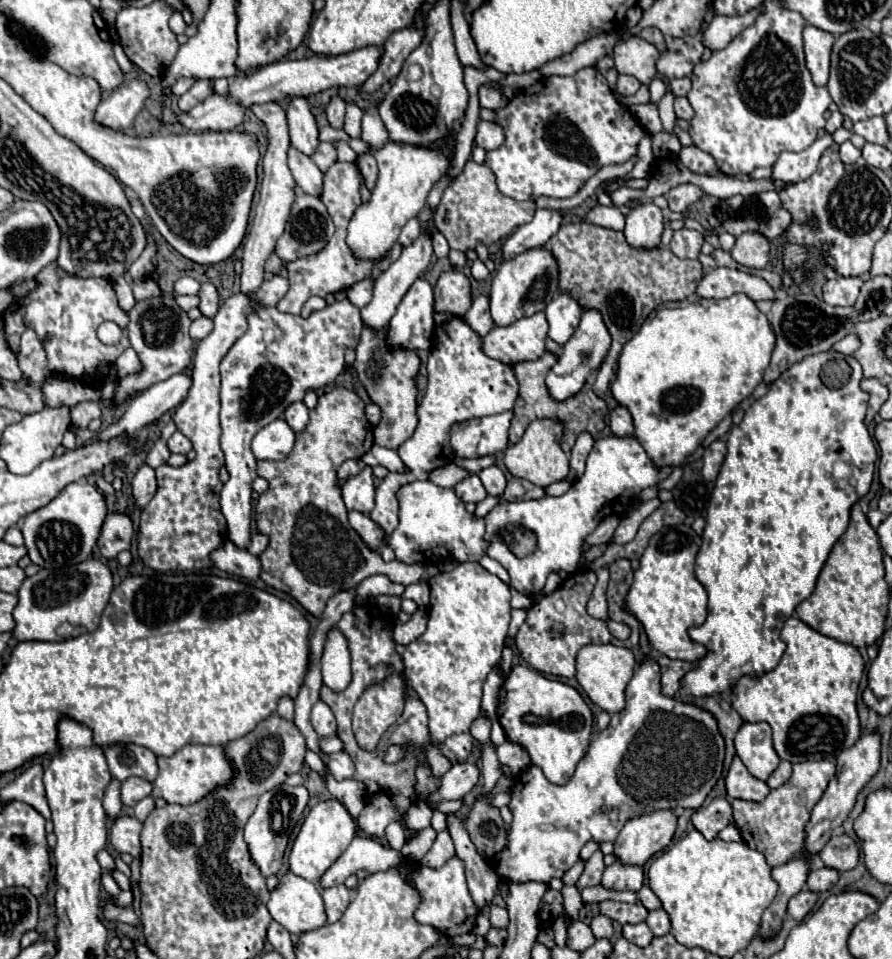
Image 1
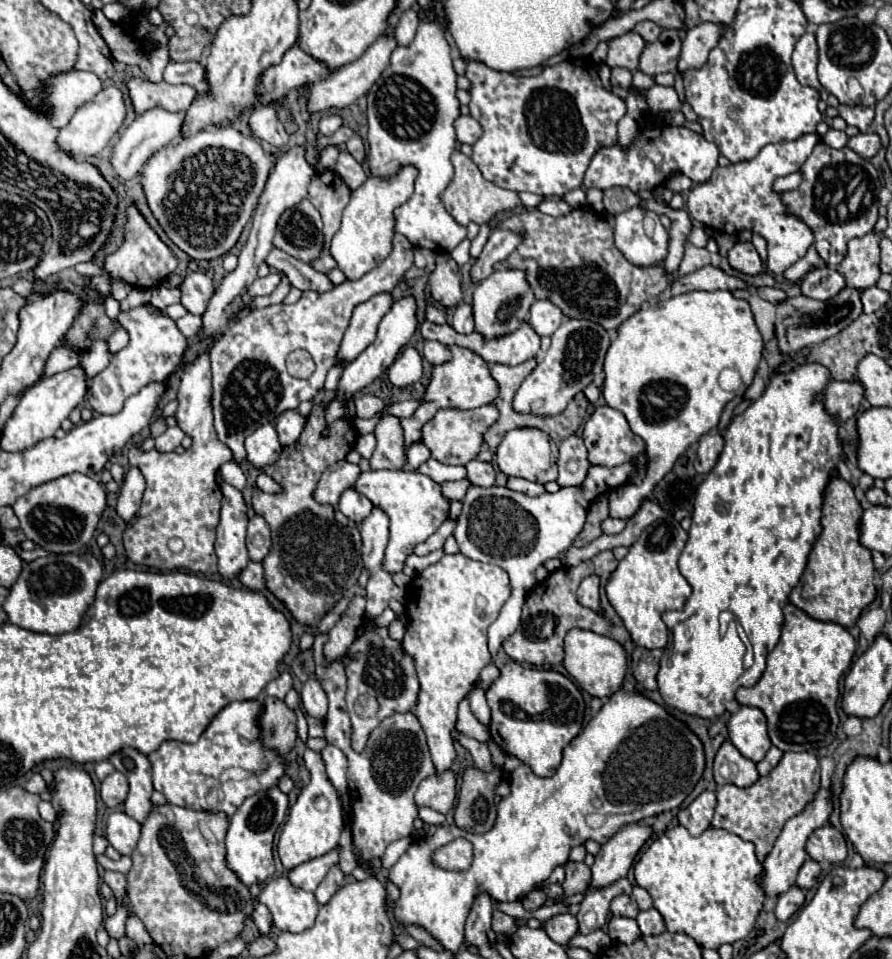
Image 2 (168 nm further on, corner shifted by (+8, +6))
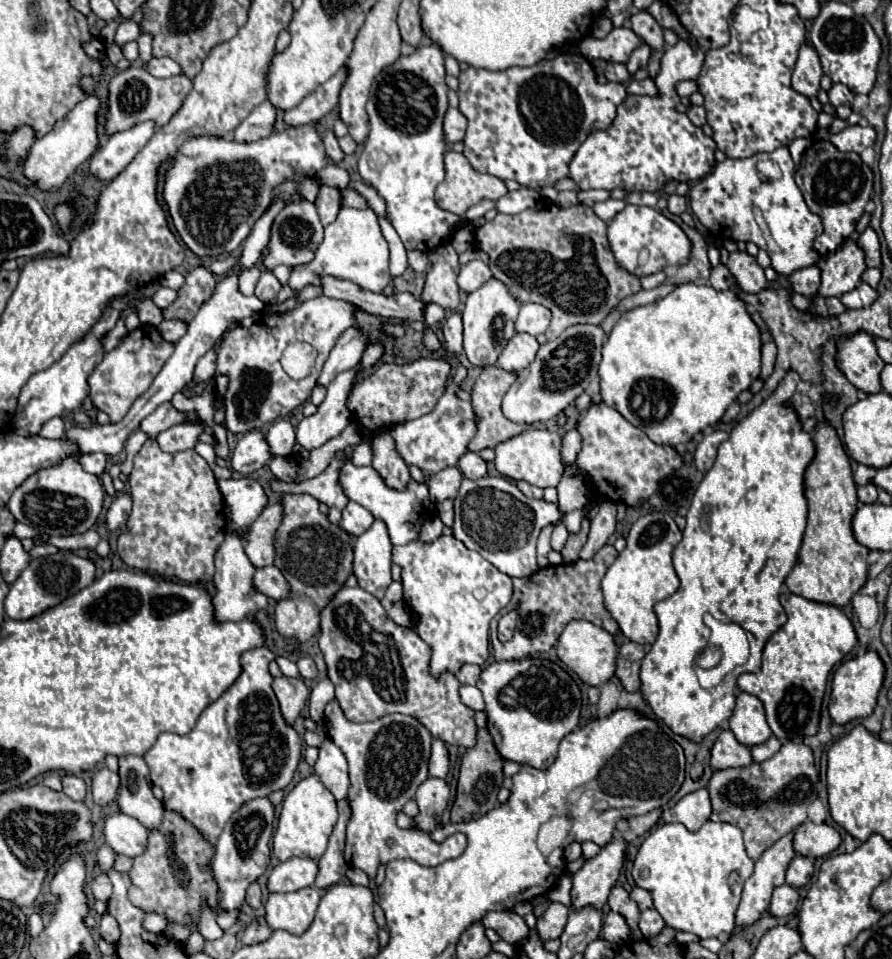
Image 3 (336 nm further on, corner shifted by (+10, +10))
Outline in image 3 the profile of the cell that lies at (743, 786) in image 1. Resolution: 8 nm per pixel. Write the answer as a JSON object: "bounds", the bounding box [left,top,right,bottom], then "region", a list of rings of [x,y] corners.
{"bounds":[712,730,752,770],"region":[[[722,730],[718,740],[712,746],[712,770],[726,770],[726,768],[742,768],[752,764],[750,750],[740,744],[730,730]]]}

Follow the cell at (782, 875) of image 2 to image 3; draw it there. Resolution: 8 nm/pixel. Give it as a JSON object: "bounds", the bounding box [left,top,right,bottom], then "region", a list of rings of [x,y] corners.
{"bounds":[736,832,796,928],"region":[[[788,832],[756,860],[752,876],[744,882],[742,902],[736,912],[738,926],[744,928],[744,926],[756,922],[770,906],[772,890],[776,886],[784,884],[786,870],[788,870],[792,858],[796,856],[792,838],[794,838],[794,832]]]}

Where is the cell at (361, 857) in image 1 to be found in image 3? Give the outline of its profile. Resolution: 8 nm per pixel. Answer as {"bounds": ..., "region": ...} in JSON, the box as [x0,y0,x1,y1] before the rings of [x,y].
{"bounds":[268,858,318,892],"region":[[[290,858],[280,862],[268,876],[270,892],[296,892],[314,884],[318,862],[312,858]]]}

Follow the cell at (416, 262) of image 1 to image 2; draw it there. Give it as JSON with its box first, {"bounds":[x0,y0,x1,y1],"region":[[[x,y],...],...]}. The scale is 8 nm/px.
{"bounds":[336,294,392,364],"region":[[[376,294],[368,302],[360,304],[354,310],[354,316],[350,320],[350,326],[344,332],[344,338],[340,342],[338,354],[336,354],[336,364],[342,362],[352,362],[360,352],[364,352],[376,338],[378,324],[386,310],[392,306],[392,296],[390,294]]]}

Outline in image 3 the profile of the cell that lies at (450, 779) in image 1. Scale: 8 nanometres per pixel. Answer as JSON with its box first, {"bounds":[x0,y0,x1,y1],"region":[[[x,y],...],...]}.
{"bounds":[416,778,450,832],"region":[[[426,778],[416,790],[416,804],[420,814],[416,816],[418,828],[424,832],[432,832],[436,822],[434,814],[442,814],[450,800],[450,788],[442,778]]]}

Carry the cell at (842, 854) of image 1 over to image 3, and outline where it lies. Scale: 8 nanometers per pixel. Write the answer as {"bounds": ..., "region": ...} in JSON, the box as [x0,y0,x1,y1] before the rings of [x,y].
{"bounds":[794,822,840,856],"region":[[[804,822],[796,828],[794,834],[794,848],[802,856],[828,856],[840,846],[840,834],[836,828],[830,824],[814,824],[814,822]]]}

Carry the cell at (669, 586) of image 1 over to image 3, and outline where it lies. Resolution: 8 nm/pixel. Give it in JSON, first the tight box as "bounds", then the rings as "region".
{"bounds":[602,514,682,644],"region":[[[646,514],[632,524],[630,534],[626,538],[626,550],[620,552],[616,562],[602,578],[604,606],[618,622],[624,636],[632,642],[652,644],[658,636],[658,618],[654,614],[654,604],[672,596],[680,586],[680,580],[672,566],[672,552],[680,540],[682,532],[670,514]]]}

